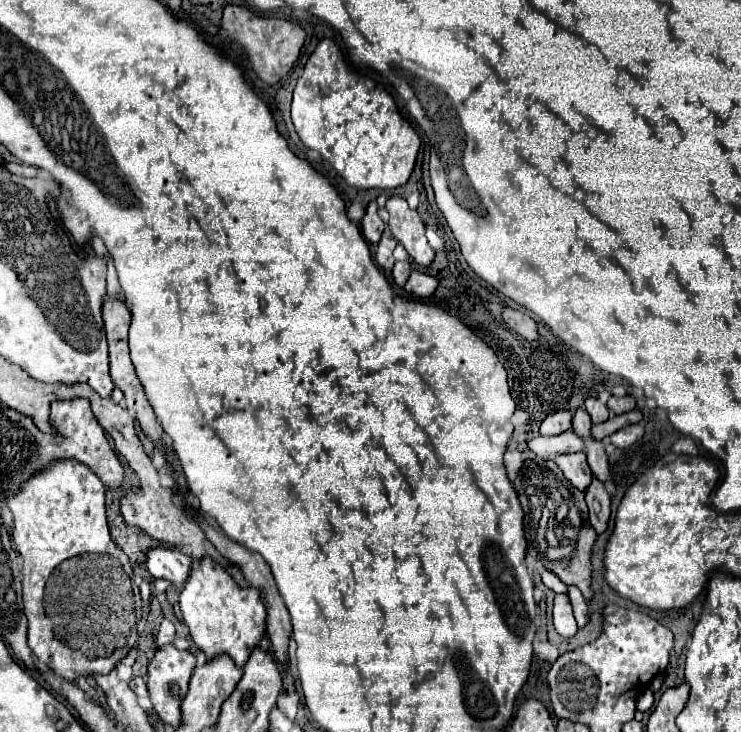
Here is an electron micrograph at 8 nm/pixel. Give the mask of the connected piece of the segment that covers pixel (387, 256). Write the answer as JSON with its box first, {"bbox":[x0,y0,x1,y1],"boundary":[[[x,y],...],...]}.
{"bbox":[375,237,395,271],"boundary":[[[383,237],[379,241],[379,247],[377,247],[377,253],[375,253],[375,261],[377,265],[383,269],[383,271],[391,271],[393,269],[393,249],[395,249],[395,239],[387,239]]]}

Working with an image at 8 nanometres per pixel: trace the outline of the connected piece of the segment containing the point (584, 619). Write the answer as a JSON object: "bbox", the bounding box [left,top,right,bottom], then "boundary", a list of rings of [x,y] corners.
{"bbox":[568,586,589,628],"boundary":[[[568,586],[568,594],[577,625],[579,628],[584,627],[589,622],[587,602],[580,590],[575,586]]]}

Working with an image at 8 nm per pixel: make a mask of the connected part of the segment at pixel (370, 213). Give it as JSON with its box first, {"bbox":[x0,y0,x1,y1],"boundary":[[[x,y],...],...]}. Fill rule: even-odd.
{"bbox":[361,203,385,243],"boundary":[[[369,203],[367,205],[367,211],[365,211],[365,217],[361,219],[361,229],[363,229],[363,235],[369,243],[377,243],[381,239],[381,233],[385,229],[385,223],[379,219],[377,215],[377,205],[375,203]]]}

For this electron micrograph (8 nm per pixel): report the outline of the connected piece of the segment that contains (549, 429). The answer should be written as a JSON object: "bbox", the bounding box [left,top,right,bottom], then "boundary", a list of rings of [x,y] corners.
{"bbox":[541,409,571,435],"boundary":[[[561,409],[561,411],[555,411],[551,415],[547,415],[541,423],[541,433],[543,435],[553,435],[553,433],[561,433],[561,431],[567,431],[571,427],[571,413],[567,409]]]}

